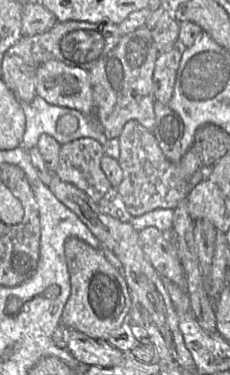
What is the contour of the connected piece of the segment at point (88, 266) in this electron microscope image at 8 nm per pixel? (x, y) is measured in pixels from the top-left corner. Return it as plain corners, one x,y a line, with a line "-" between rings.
76,237
68,238
64,249
71,293
63,309
61,325
93,339
108,340
111,334
124,323
132,308
126,280
107,260
102,249
94,249

